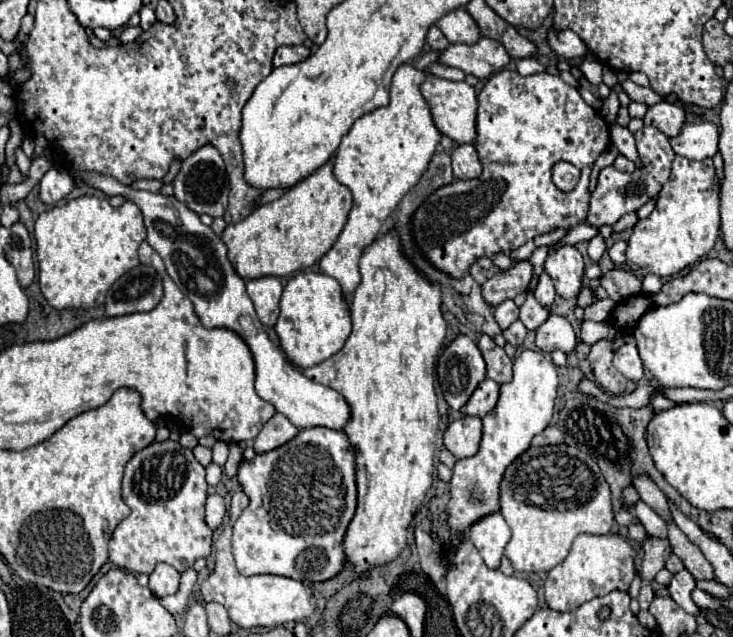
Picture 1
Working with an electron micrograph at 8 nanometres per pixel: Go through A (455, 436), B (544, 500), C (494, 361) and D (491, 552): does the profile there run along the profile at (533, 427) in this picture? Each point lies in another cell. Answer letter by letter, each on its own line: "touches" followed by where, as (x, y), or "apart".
A: touches (479, 443)
B: touches (505, 472)
C: touches (511, 374)
D: touches (479, 520)

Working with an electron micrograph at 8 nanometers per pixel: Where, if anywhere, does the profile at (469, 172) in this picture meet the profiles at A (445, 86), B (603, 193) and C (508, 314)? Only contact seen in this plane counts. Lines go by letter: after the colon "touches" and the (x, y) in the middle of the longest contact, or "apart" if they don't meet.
A: touches (465, 142)
B: apart
C: apart

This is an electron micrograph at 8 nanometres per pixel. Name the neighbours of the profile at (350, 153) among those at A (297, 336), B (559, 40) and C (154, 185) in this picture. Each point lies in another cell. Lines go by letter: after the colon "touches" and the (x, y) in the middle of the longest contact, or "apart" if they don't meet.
A: touches (337, 282)
B: apart
C: apart

